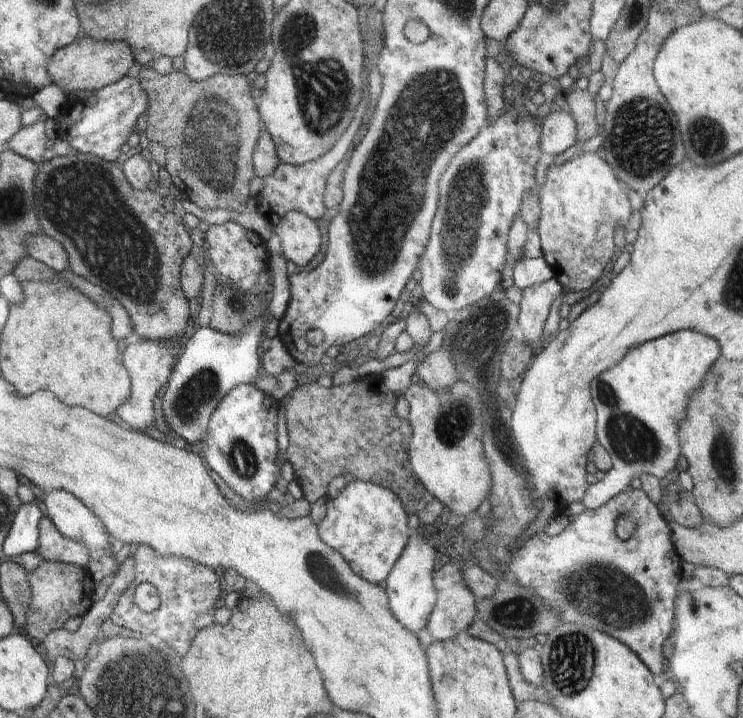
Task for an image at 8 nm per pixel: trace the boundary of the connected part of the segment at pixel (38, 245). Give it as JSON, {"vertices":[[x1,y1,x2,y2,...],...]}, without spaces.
{"vertices":[[44,232,28,236,27,254,56,272,70,269,70,257,67,255,66,249,59,241]]}

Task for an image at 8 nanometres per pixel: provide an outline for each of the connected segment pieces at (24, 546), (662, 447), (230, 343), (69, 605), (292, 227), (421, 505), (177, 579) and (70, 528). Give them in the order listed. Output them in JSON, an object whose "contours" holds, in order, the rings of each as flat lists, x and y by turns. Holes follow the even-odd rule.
{"contours":[[[35,501,24,503,14,516,10,532,4,540,6,558,20,556,24,552,35,552,38,546,38,524,42,520,42,512]],[[679,330,653,340,644,342,636,348,630,348,628,354,610,370,598,374,590,382,590,396,596,406,596,438,606,452,610,454,612,469,605,472,595,485,589,485,580,503,586,509,600,508,616,494,630,487,634,478,655,476,664,479,673,470,681,468,680,442,678,442,678,422,686,418,686,408,694,392,702,390,704,378,707,378,710,368,720,358,720,344,709,336,704,336,696,330]],[[252,319,240,334,222,334,210,326,192,328,188,333,181,355,158,399,159,416,162,414,160,410,164,410,170,428,186,442,192,445,204,442,208,436,210,416,230,390,238,388,240,384,256,387,257,374,263,373,261,360,258,359,258,346,264,337,264,324,269,320]],[[41,561,34,571,27,574,27,580,31,588,31,597,26,612,25,630,40,643,50,632,60,629,70,616,84,614,92,604,92,578,86,574,84,567]],[[288,211,274,222,274,233,280,237,288,261,306,266,320,250,320,230,317,221,298,211]],[[376,375,372,379,361,377,350,384,334,384,331,388,324,388,317,381,310,382,298,386,291,397,283,401,289,438,285,456,295,471,293,485,302,488,302,495,308,502,313,503,320,498,328,499,330,482,338,476,352,474,358,480,379,484,393,491,405,511,418,516,423,528,438,518,444,506,424,488,411,470,408,445,412,438,412,426,406,419,397,416,396,398,387,390,382,376]],[[146,544,138,546,134,560,134,580,120,596,118,604,109,616,110,620,120,631,148,637,154,635,162,642,170,644,176,650,178,658,186,656,196,633,215,623,215,604,222,589,219,576,210,566,186,557,160,555],[144,582,153,584,160,597,160,606,150,613,144,612,134,603,135,590]],[[52,490,44,494,44,506,46,506,46,512,48,516,54,521,56,528,59,529,64,536,84,544,90,552,91,560,87,565,88,572,91,572,92,578,96,582,102,583,104,578,109,577,111,574,118,572,120,564,113,558,114,550,116,547,110,545,108,540,110,534,108,530,104,528,104,522,100,520,98,516,87,505,74,496,72,493,65,490]]]}

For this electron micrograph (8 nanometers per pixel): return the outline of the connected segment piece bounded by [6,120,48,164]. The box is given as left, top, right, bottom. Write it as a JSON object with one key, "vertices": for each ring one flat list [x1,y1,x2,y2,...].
{"vertices":[[38,120,32,125,20,128,20,132,16,132,16,136,8,142,6,148,20,154,20,156,27,157,28,160,41,164,47,141,48,138,44,133,44,122]]}

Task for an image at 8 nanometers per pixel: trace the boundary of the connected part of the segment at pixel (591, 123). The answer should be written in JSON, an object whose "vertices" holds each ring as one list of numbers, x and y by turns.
{"vertices":[[576,90,568,93,564,101,569,108,577,128,577,143,582,144,598,134,598,123,596,122,596,106,594,96,587,90]]}

